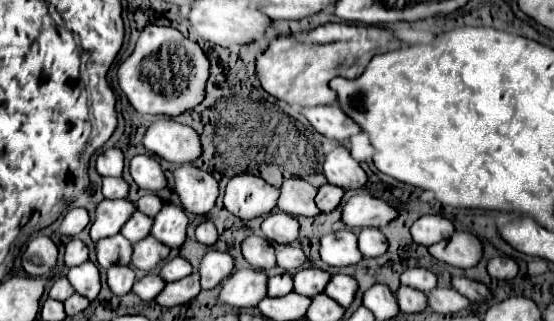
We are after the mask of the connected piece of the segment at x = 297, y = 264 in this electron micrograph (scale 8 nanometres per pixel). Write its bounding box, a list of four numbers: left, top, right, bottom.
[275,244,305,270]

